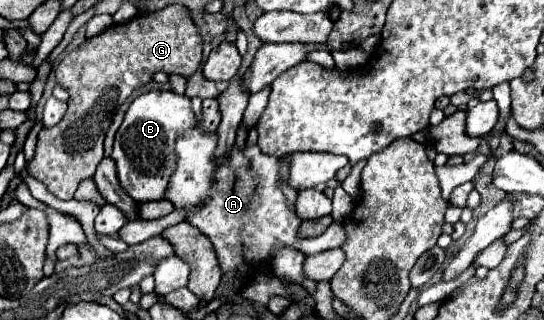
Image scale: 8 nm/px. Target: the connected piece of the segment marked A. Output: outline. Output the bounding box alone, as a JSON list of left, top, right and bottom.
[165,96,345,278]

